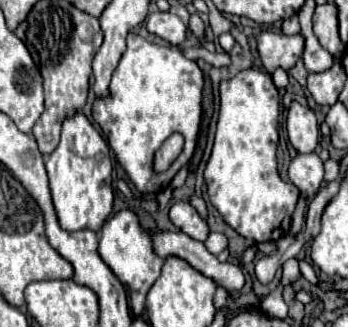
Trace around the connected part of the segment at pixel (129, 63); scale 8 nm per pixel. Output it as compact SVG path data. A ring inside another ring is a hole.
M137 33L127 35L127 49L113 73L109 95L97 97L93 103L93 119L107 137L117 161L125 167L131 183L141 193L155 193L159 187L169 185L175 173L189 163L201 123L201 93L203 73L179 47L155 45ZM173 133L185 137L183 153L165 173L155 175L153 153Z

